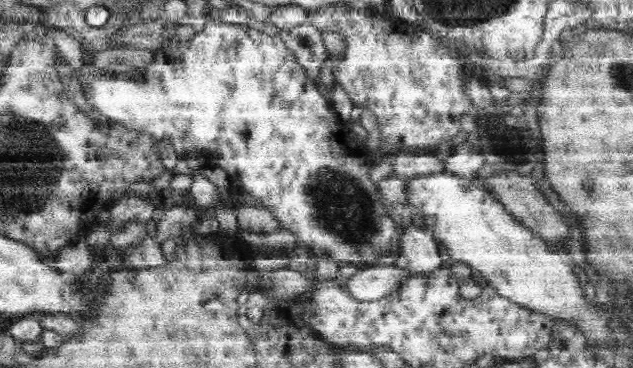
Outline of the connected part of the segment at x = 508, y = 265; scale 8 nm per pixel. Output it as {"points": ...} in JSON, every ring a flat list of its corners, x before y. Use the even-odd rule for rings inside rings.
{"points":[[443,171,413,177,405,190,408,203,422,216,437,244,446,248,449,258,478,270,500,296,549,318,570,320,590,340,610,340,612,332,608,330,604,308,600,310,584,300,578,278,572,274,570,255,548,246,544,239,519,224,493,194,480,188,477,178]]}

